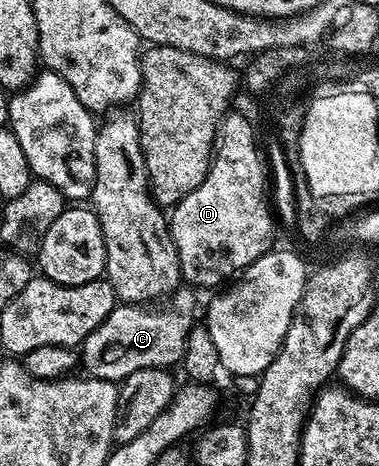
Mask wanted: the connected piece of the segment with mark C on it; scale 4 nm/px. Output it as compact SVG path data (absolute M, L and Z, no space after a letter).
M189 286L178 287L168 301L169 308L118 303L79 346L79 364L82 369L85 367L84 375L95 380L120 382L135 374L135 370L169 370L180 365L187 346L187 334L191 334L199 320L197 296L192 291L196 292Z

